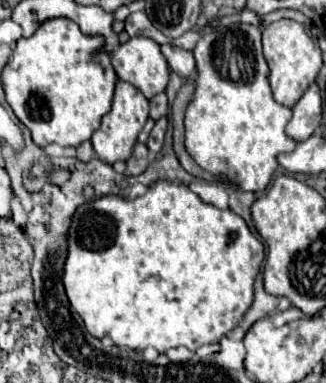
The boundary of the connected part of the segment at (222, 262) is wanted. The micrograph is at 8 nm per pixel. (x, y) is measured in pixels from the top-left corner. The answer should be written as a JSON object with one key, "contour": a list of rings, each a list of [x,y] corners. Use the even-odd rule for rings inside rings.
{"contour":[[[156,181],[152,185],[152,189],[148,189],[146,195],[142,195],[134,201],[116,197],[116,195],[106,195],[102,199],[84,203],[76,209],[70,229],[68,229],[68,257],[64,263],[62,283],[64,283],[64,289],[70,299],[72,309],[82,317],[90,335],[94,335],[98,339],[110,337],[114,345],[126,345],[136,351],[142,351],[146,347],[154,347],[158,353],[166,353],[172,347],[188,347],[190,351],[196,351],[202,345],[218,343],[228,331],[232,331],[240,323],[240,319],[252,305],[254,279],[256,279],[260,265],[264,261],[264,245],[258,239],[254,243],[254,239],[256,237],[248,229],[246,221],[240,215],[232,213],[230,209],[218,209],[214,205],[202,203],[200,197],[196,193],[192,193],[186,185],[174,185],[172,181]]]}

